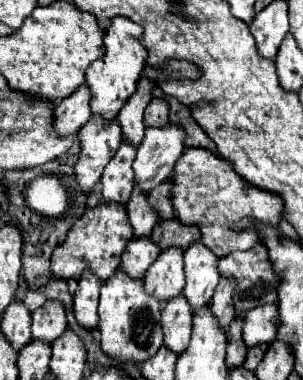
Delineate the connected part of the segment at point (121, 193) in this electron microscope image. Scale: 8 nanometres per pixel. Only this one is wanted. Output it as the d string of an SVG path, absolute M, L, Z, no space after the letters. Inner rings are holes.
M121 141L119 151L109 161L103 171L103 199L105 203L115 201L125 205L129 201L133 189L133 155L137 155L137 147L133 143Z

